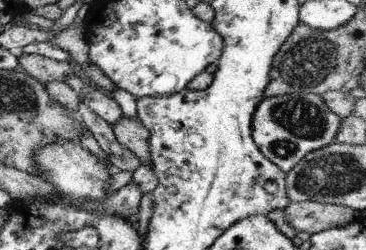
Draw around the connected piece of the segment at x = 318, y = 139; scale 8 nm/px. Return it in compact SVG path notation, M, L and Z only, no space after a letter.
M318 94L273 96L262 99L256 107L252 117L251 139L265 159L286 173L306 153L333 142L340 123L341 119L328 110Z

